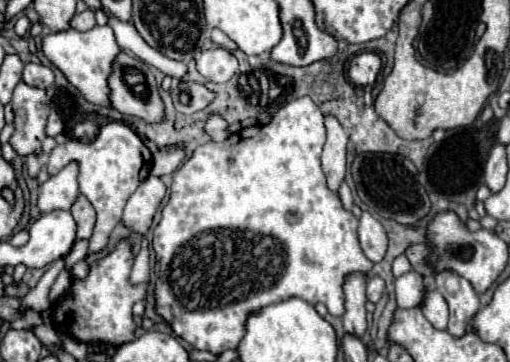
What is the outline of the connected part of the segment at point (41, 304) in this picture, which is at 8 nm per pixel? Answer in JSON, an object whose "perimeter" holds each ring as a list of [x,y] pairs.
{"perimeter":[[[64,256],[58,258],[58,262],[52,262],[52,268],[48,268],[46,274],[40,278],[40,282],[22,298],[18,310],[24,312],[24,310],[32,308],[36,312],[46,312],[52,306],[48,295],[50,288],[54,284],[54,280],[58,278],[58,274],[62,272],[62,268],[64,268]]]}

